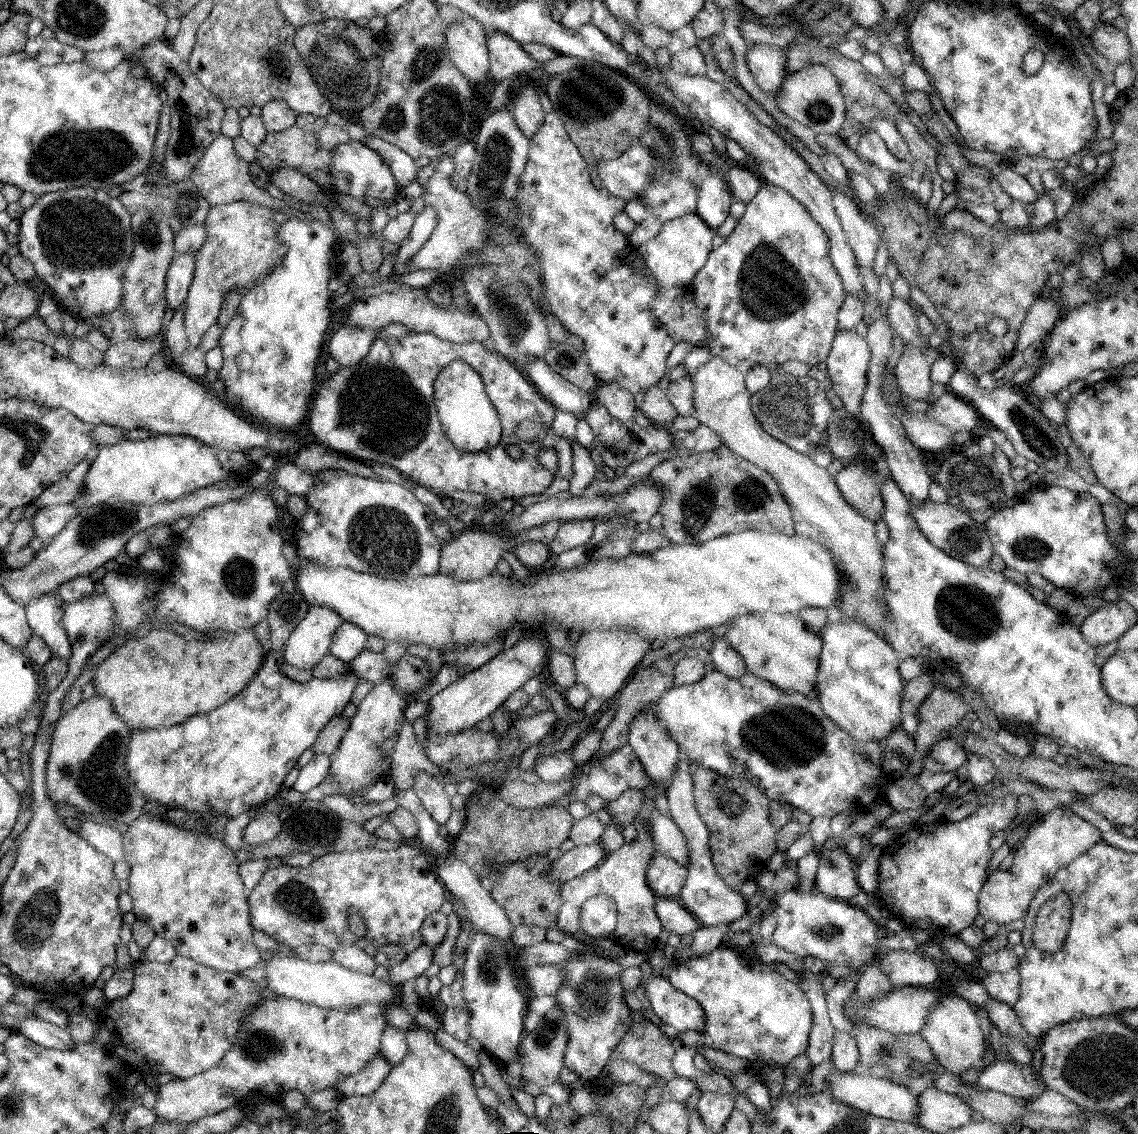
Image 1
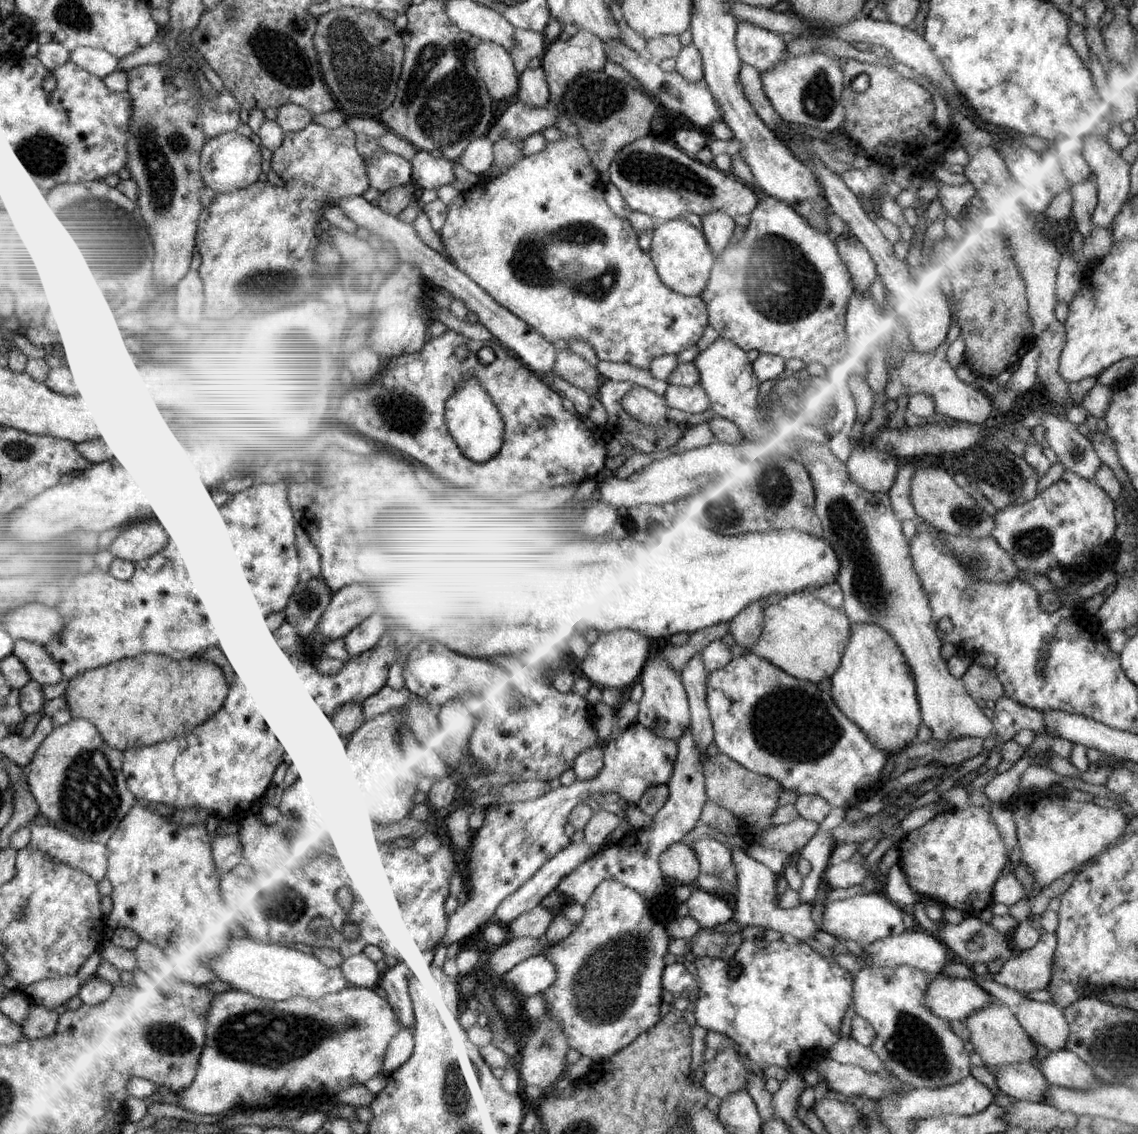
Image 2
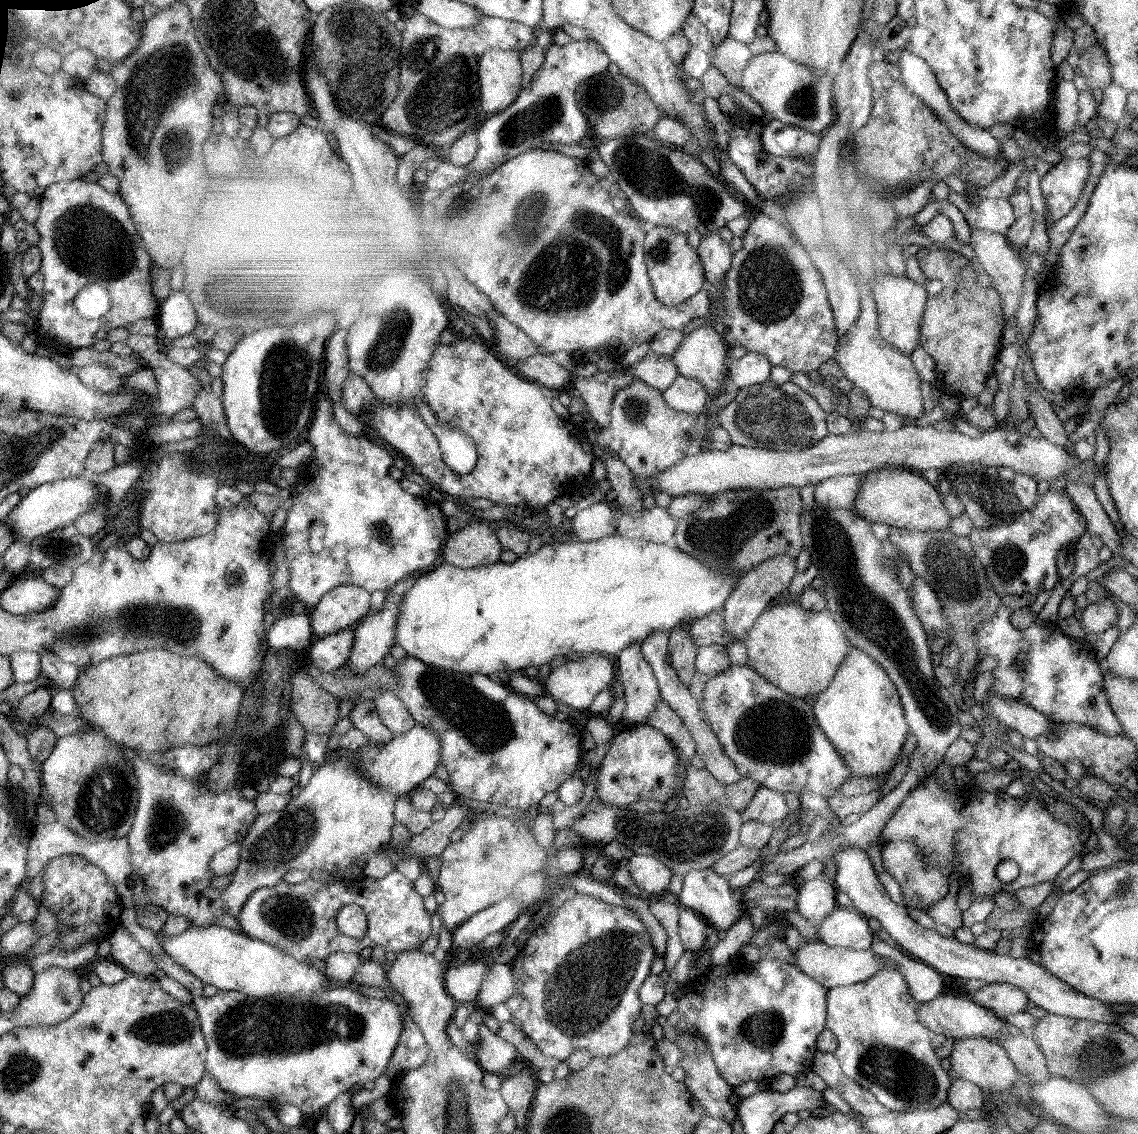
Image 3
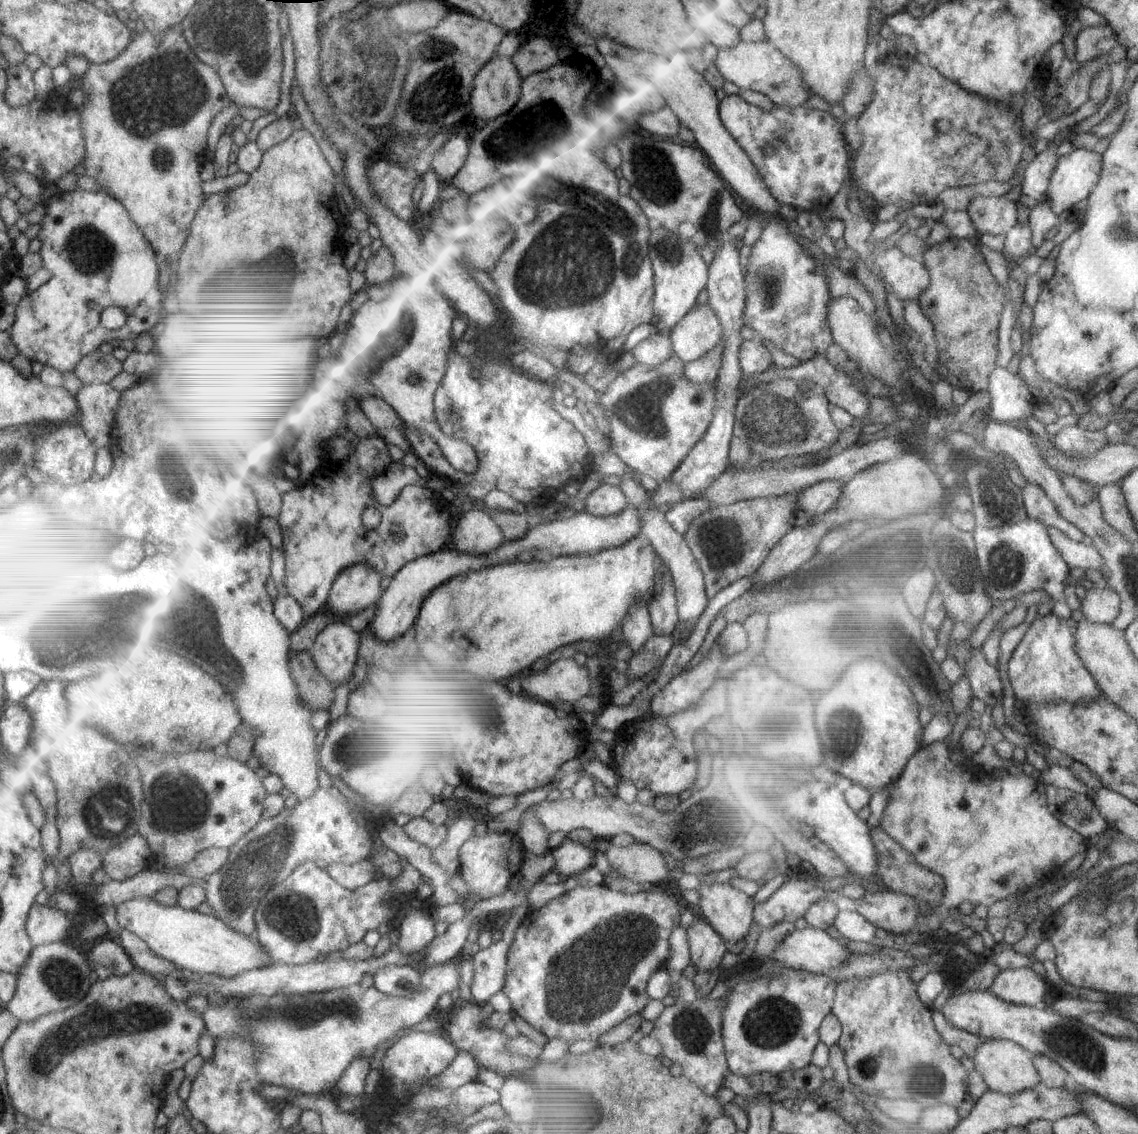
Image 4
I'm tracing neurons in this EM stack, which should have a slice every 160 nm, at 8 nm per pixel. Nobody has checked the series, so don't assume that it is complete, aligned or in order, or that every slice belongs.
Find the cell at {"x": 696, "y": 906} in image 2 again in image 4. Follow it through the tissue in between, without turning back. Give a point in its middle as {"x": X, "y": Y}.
{"x": 706, "y": 949}

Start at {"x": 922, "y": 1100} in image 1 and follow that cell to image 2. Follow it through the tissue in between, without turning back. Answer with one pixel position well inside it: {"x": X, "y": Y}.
{"x": 969, "y": 1097}

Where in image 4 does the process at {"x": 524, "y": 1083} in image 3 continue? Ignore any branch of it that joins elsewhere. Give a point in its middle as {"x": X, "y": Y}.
{"x": 518, "y": 1098}

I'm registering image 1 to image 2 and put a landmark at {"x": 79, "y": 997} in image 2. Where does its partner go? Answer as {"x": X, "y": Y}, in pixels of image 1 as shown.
{"x": 100, "y": 984}

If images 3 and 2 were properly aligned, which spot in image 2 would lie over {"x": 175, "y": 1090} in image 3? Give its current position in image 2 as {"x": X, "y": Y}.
{"x": 166, "y": 1092}

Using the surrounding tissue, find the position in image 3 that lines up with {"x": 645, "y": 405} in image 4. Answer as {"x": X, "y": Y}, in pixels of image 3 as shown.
{"x": 639, "y": 412}

